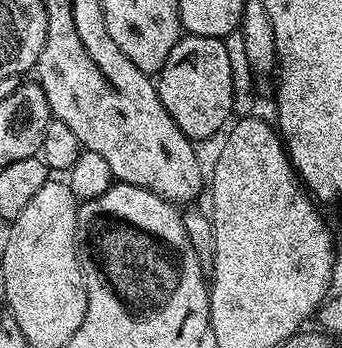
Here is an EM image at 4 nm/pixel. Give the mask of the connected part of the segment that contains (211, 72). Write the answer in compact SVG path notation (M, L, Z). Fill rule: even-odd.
M183 34L172 53L168 53L168 61L164 61L161 71L157 72L156 86L164 109L168 109L172 121L176 121L178 128L192 141L212 138L222 126L225 128L231 122L234 115L232 68L223 40Z

